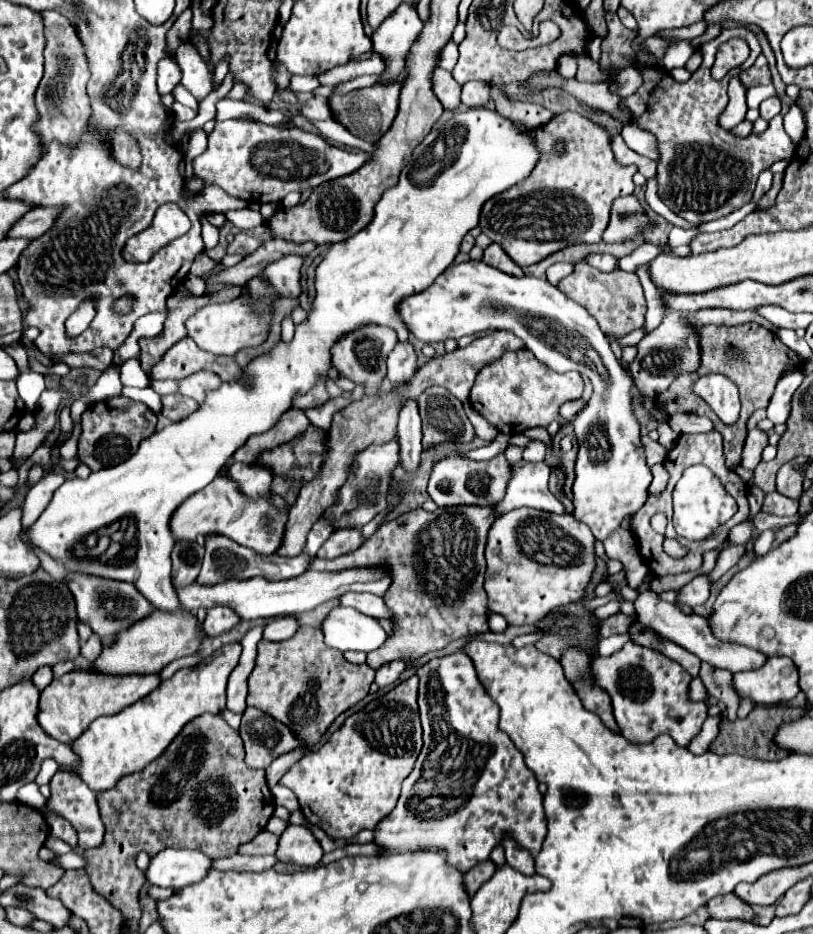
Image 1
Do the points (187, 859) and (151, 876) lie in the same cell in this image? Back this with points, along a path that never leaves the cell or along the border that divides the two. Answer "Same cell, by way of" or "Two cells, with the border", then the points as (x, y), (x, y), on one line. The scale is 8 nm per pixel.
Same cell, by way of (168, 861)

